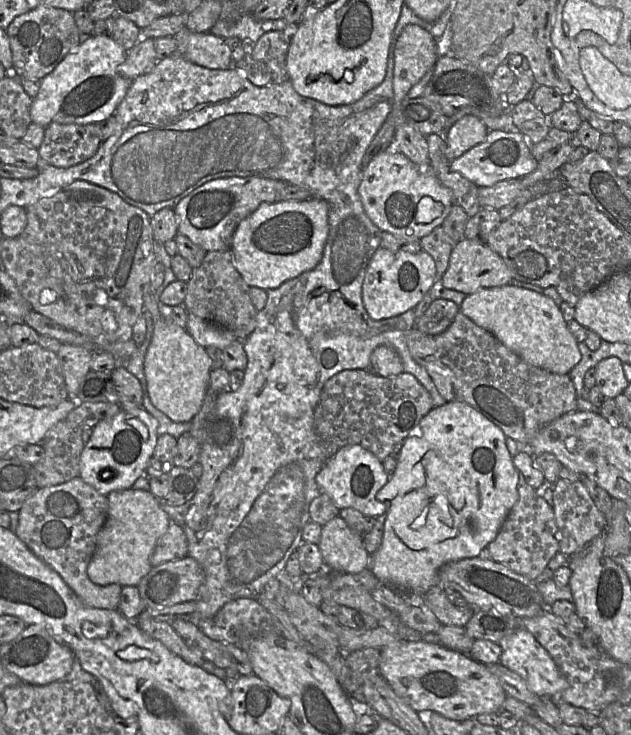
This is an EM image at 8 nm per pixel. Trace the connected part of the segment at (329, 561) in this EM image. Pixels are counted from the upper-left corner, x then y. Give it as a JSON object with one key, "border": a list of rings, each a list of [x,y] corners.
{"border":[[[339,515],[322,526],[318,548],[325,567],[332,572],[354,574],[368,568],[370,554],[365,550],[363,536],[353,532]]]}

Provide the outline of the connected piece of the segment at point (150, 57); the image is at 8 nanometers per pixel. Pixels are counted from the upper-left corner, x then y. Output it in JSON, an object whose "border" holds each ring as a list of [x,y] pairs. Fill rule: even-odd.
{"border":[[[143,38],[127,51],[125,61],[118,66],[118,72],[129,80],[149,73],[158,62],[154,47],[155,38]]]}

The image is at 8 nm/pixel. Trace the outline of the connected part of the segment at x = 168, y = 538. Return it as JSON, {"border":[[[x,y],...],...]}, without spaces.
{"border":[[[170,522],[168,530],[157,542],[151,556],[152,566],[188,556],[188,541],[181,526]]]}

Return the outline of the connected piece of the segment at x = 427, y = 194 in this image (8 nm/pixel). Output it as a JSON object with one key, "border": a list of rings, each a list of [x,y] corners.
{"border":[[[395,148],[378,153],[364,166],[358,193],[366,215],[375,226],[382,232],[409,240],[420,240],[441,226],[453,206],[451,191],[439,183],[431,166],[430,171],[421,171]]]}

